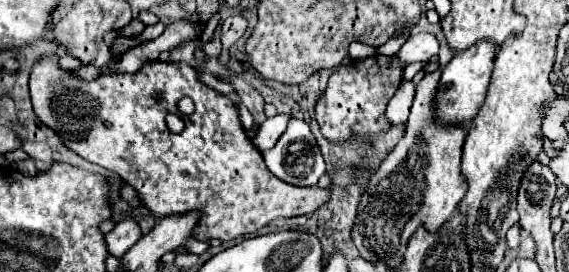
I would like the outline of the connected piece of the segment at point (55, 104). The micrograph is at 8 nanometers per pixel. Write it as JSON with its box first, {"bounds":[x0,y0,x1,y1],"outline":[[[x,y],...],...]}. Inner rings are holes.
{"bounds":[30,55,330,241],"outline":[[[58,55],[40,61],[32,67],[30,75],[30,95],[32,107],[38,119],[56,131],[64,145],[76,151],[80,157],[96,163],[116,175],[120,175],[128,185],[132,185],[140,197],[140,203],[156,217],[184,215],[190,211],[200,213],[200,221],[194,227],[194,237],[198,241],[208,239],[240,239],[246,233],[254,233],[260,227],[268,225],[280,217],[298,217],[310,215],[320,205],[330,199],[330,189],[320,187],[294,187],[278,181],[264,165],[260,151],[248,139],[242,123],[238,121],[236,105],[214,89],[202,85],[196,79],[196,71],[186,63],[146,63],[138,73],[122,73],[118,77],[98,77],[90,83],[74,79],[70,73],[58,67]],[[152,93],[164,93],[164,101],[154,101]],[[182,97],[194,101],[194,113],[182,115],[184,131],[172,135],[166,127],[168,113],[180,113],[176,103]],[[104,121],[110,121],[110,129],[104,127]]]}

